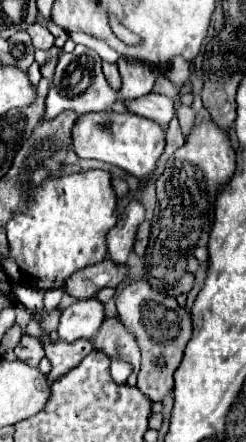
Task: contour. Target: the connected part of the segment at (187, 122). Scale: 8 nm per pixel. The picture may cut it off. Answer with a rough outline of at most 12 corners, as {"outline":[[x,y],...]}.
{"outline":[[179,106],[177,118],[187,136],[195,126],[191,106]]}

